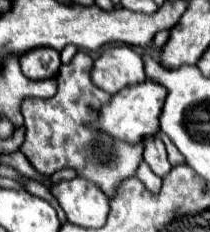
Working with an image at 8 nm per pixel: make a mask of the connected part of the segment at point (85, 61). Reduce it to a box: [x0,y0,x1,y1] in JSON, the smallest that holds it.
[21,51,143,197]

